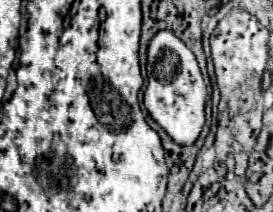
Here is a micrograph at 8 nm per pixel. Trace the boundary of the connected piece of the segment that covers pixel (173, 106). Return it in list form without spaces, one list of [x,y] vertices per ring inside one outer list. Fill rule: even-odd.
[[[160,30],[148,46],[148,86],[144,106],[166,134],[180,146],[192,146],[206,122],[206,86],[192,50],[170,30]]]

